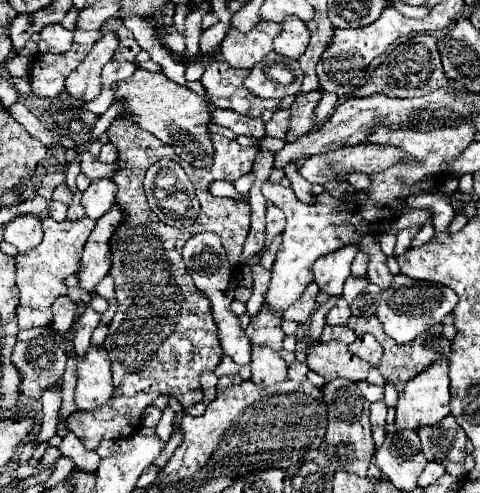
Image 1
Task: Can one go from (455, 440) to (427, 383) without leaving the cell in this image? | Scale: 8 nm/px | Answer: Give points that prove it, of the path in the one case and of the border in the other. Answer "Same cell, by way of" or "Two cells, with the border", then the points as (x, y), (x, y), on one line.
Two cells, with the border (417, 431), (422, 425), (437, 425), (437, 422), (441, 422), (450, 413)

